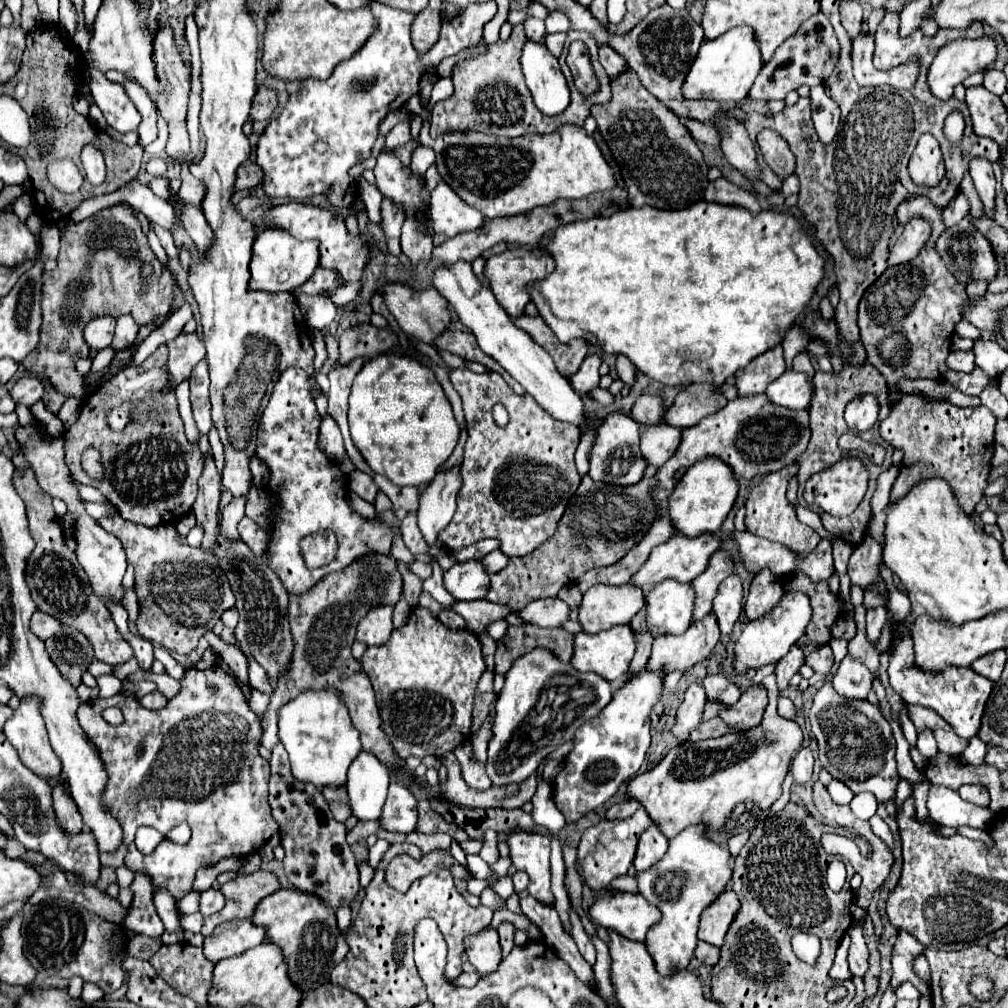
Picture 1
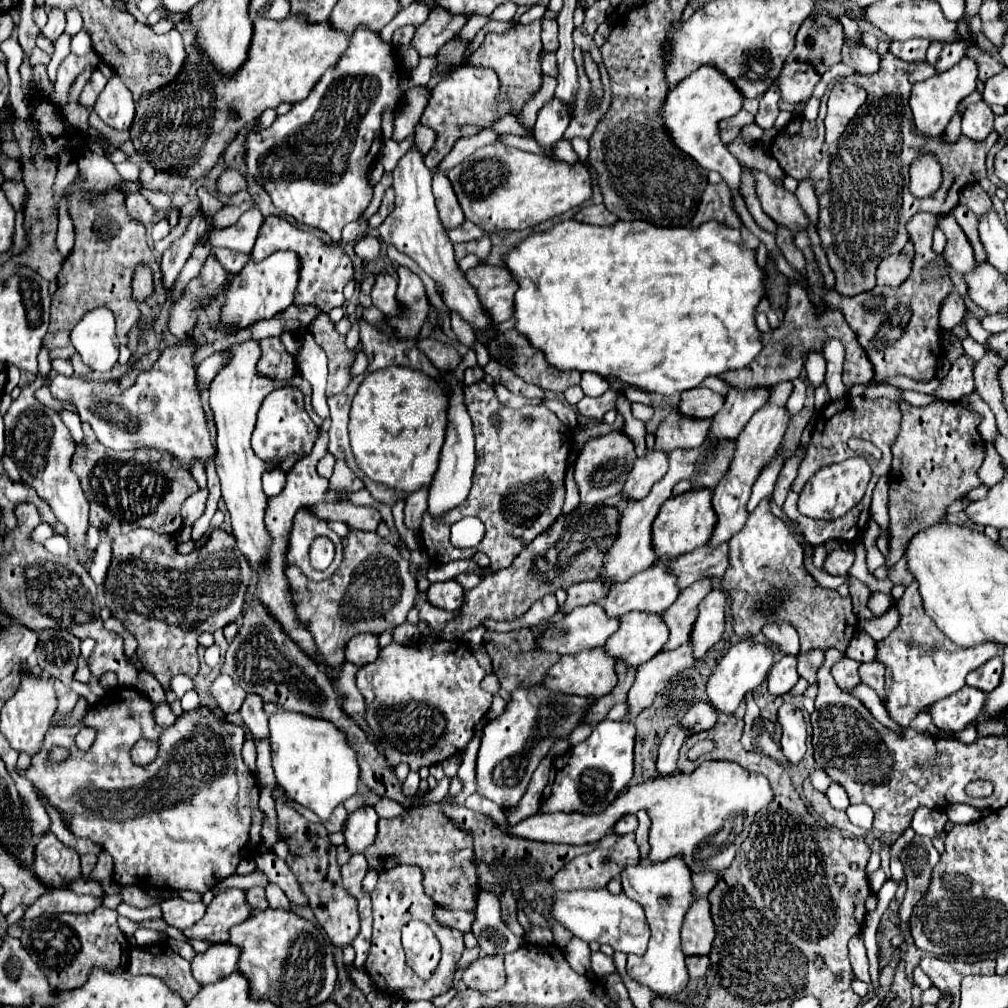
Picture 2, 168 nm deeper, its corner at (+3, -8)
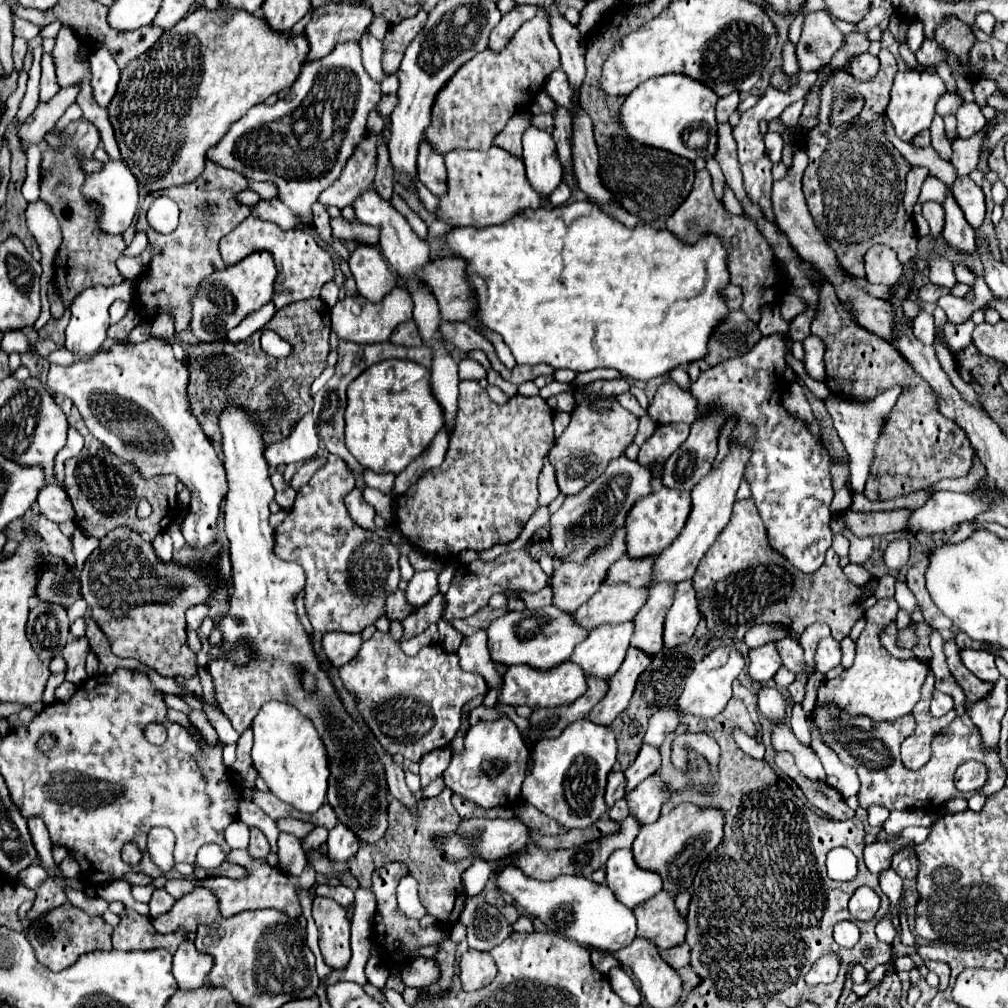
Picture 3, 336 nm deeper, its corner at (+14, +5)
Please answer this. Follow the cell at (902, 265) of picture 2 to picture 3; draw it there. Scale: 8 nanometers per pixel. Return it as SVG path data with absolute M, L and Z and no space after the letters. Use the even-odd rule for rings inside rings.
M872 245L864 255L866 277L870 283L894 285L902 275L902 263L896 257L896 251L886 245Z

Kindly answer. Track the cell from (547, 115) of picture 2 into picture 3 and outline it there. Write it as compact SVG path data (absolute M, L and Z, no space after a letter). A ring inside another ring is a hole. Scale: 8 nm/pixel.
M532 125L522 137L522 147L522 161L526 165L526 177L530 185L540 193L550 195L562 179L562 167L552 135Z

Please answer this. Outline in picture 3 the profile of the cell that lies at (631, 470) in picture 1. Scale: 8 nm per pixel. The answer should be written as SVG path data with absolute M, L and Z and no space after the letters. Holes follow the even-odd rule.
M576 393L576 401L578 409L572 413L570 425L554 441L554 447L548 451L548 457L556 467L558 487L564 495L580 493L590 481L604 473L612 459L624 455L626 447L632 443L638 429L638 417L622 409L614 401L614 397L598 403L588 403L580 393Z

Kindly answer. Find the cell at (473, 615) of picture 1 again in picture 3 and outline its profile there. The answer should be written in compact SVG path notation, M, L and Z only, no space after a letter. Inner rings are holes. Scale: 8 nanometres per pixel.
M396 591L386 599L386 615L390 619L404 619L414 611L416 611L416 607L408 605L408 601L404 597L404 591Z

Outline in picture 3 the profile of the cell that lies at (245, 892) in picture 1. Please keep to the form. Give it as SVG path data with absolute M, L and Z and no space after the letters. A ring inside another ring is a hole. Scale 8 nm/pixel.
M196 887L192 893L176 901L176 905L154 919L154 929L158 933L174 933L178 927L194 931L198 925L208 925L220 917L220 907L216 893L212 889Z

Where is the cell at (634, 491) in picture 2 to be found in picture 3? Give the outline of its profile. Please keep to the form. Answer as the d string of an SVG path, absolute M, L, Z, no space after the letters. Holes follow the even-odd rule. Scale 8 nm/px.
M626 455L610 461L610 465L606 467L606 471L594 479L586 489L582 489L578 495L566 497L564 505L552 513L550 519L550 537L552 537L552 547L554 547L554 555L562 557L564 561L576 561L582 563L590 551L598 545L604 545L608 541L608 537L612 535L612 531L624 523L624 517L628 515L628 511L632 509L632 505L646 497L652 487L650 487L652 475L650 469L646 465L640 465L638 461L628 459ZM600 505L600 511L604 511L604 515L600 517L600 521L592 521L592 525L588 527L584 517Z

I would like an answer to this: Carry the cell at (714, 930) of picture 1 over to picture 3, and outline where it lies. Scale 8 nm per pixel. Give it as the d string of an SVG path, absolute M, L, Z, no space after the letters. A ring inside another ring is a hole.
M660 891L646 905L634 911L638 919L638 937L654 941L660 949L668 949L686 941L688 919L680 915L674 893Z

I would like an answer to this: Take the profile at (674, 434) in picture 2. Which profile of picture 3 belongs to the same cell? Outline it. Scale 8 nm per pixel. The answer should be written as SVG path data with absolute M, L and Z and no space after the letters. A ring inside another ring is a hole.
M674 423L674 425L658 425L650 439L640 447L638 461L644 465L652 465L654 461L664 463L688 437L690 425L688 423Z

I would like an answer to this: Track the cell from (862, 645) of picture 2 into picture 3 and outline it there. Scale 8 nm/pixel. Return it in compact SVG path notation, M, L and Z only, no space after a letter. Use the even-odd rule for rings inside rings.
M844 637L840 645L842 645L842 665L848 669L854 661L854 641L850 637Z

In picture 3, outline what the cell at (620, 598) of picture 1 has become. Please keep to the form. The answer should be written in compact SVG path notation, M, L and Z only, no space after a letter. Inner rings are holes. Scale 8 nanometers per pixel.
M548 605L544 609L524 609L520 613L506 613L504 617L496 619L488 627L488 649L492 661L504 665L532 665L536 669L550 669L568 661L574 647L588 637L588 629L580 629L576 621L572 621L572 613L564 613L556 609L556 605Z

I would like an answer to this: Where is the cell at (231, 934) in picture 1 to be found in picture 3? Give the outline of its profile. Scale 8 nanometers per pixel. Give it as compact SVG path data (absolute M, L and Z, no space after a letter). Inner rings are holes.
M190 939L180 943L172 963L172 973L180 989L202 987L208 979L210 969L212 969L212 957L208 957L206 953L200 953Z

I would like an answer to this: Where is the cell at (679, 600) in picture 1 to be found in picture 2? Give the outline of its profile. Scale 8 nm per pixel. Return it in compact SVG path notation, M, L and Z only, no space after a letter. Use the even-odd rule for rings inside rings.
M625 614L619 622L619 628L617 632L605 642L605 654L613 660L623 660L627 666L633 666L637 668L639 664L647 662L649 658L653 658L661 648L663 644L667 642L667 626L663 626L661 622L661 616L655 616L655 614Z

